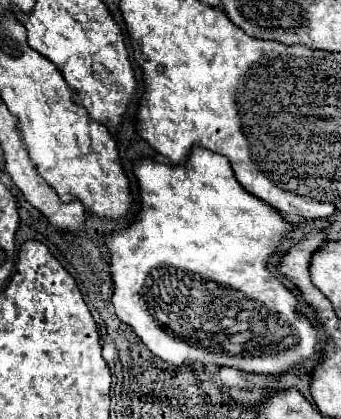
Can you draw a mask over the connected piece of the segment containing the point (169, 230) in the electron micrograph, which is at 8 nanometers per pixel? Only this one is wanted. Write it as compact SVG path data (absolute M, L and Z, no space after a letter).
M194 146L190 150L188 162L182 162L182 164L160 164L150 158L138 158L138 160L134 160L134 176L138 180L140 212L136 214L134 222L128 224L126 228L114 230L114 232L104 232L104 240L110 250L110 276L112 276L112 284L114 284L112 304L116 308L116 316L122 322L126 322L140 336L140 340L148 346L148 350L176 366L184 366L188 360L190 364L200 366L200 368L232 366L232 368L238 368L238 370L250 372L250 374L274 374L274 376L280 376L286 370L290 370L292 366L300 364L300 360L314 356L314 346L318 344L318 328L312 326L304 316L300 316L296 312L296 304L298 304L296 296L288 288L284 288L280 278L276 274L272 274L272 270L270 270L270 258L278 252L280 244L284 242L284 234L290 232L294 226L288 220L280 218L280 214L272 206L266 206L262 200L248 194L236 182L228 158L214 154L210 150L204 150L200 146Z

